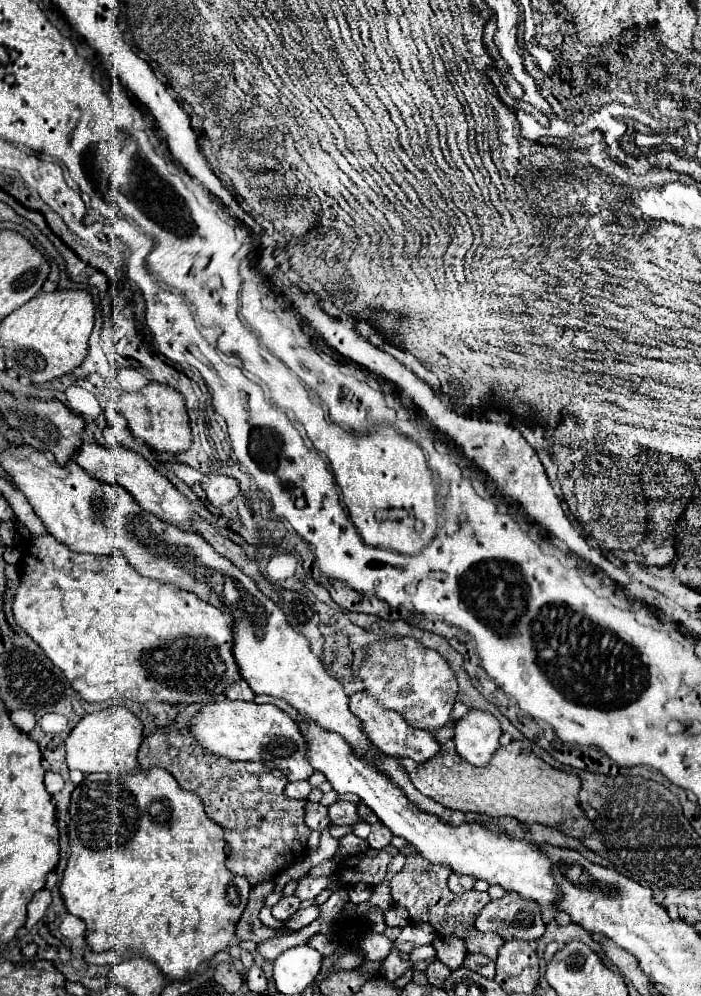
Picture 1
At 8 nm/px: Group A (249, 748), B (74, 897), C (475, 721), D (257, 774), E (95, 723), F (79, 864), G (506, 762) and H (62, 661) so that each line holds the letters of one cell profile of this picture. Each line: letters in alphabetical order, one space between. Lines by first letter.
A
B F
C
D
E
G
H

